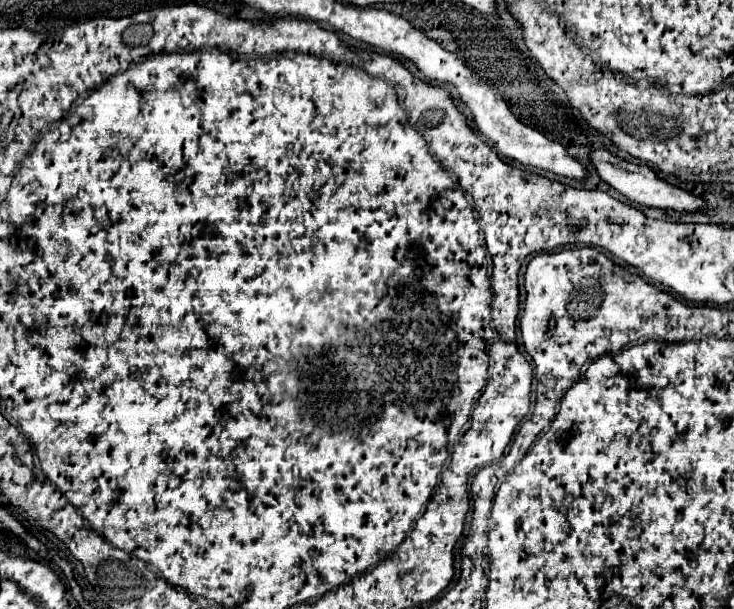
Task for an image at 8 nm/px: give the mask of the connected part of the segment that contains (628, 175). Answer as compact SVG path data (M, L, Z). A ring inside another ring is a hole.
M592 150L588 158L590 158L592 166L596 168L598 176L600 176L608 186L612 186L616 192L620 192L622 196L626 196L630 202L636 202L636 204L640 204L640 206L670 208L670 210L680 210L680 212L682 212L682 210L694 212L694 210L706 208L706 204L704 204L700 198L696 198L696 196L692 196L692 194L688 194L688 192L684 192L684 190L680 190L680 188L676 188L676 186L672 186L672 184L660 180L660 178L654 174L654 170L652 170L650 166L646 166L646 164L626 162L626 160L618 158L618 156L614 156L614 154L610 154L608 150Z

